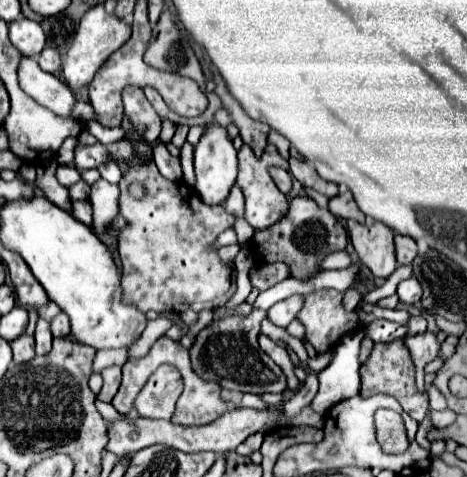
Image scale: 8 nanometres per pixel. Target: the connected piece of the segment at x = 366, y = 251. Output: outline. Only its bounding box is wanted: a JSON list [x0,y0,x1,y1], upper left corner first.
[346,221,396,277]

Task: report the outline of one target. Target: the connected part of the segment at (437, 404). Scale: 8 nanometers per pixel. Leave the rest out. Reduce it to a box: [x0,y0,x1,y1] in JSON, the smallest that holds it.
[428,385,446,411]

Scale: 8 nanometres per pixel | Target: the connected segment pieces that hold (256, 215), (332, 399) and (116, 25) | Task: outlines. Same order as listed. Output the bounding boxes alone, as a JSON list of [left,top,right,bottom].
[[236,143,288,229],[310,329,364,415],[62,5,130,89]]

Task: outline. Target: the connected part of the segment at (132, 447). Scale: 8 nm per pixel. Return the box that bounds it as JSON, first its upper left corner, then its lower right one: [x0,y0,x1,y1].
[108,407,278,457]

